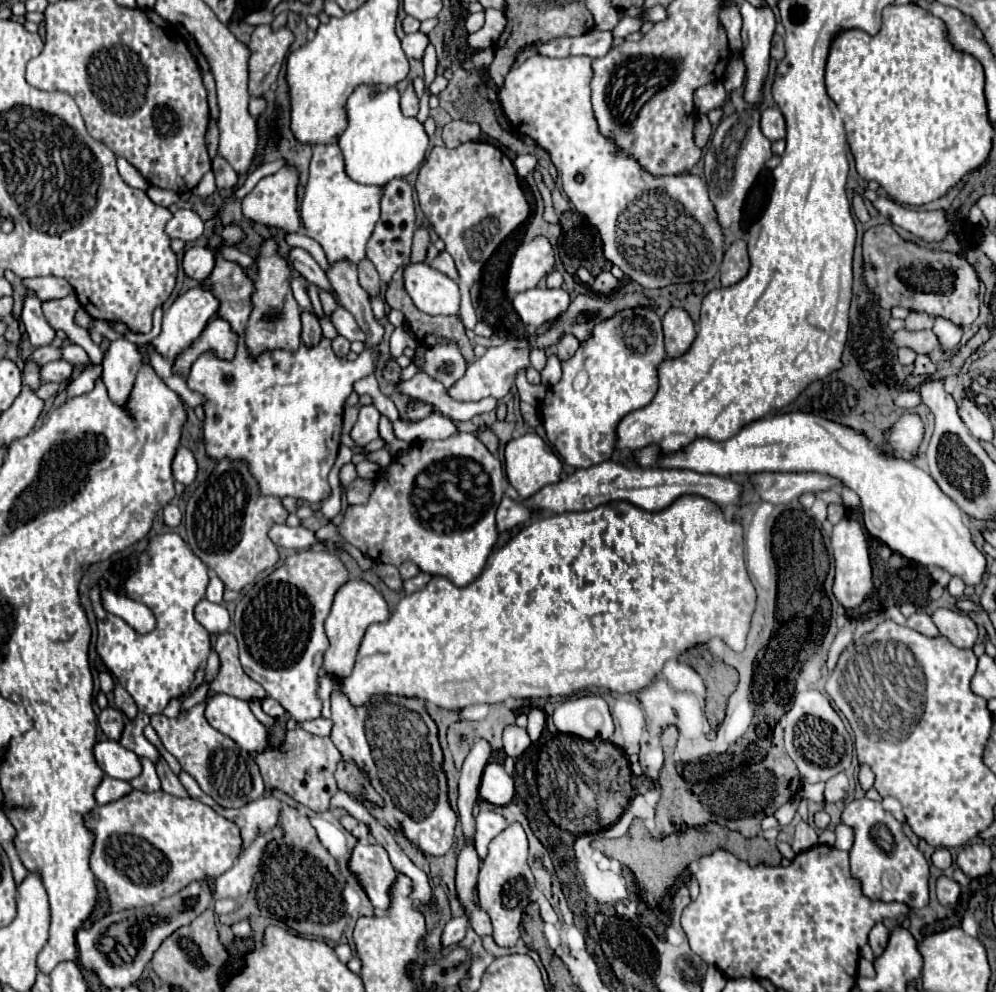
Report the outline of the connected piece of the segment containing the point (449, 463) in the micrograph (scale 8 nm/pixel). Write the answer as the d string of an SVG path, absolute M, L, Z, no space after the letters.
M458 433L454 439L444 441L426 439L416 443L410 453L394 457L392 463L380 471L368 503L346 509L340 533L350 545L374 561L412 561L420 571L446 577L454 585L464 587L480 575L498 539L494 515L502 495L502 463L486 449L476 433Z

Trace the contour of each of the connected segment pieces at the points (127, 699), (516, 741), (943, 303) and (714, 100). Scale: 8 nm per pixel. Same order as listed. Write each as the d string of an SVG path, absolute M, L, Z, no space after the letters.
M116 685L114 687L114 699L116 699L116 709L120 709L128 719L134 719L138 715L136 703L132 701L130 693L122 685Z
M508 725L504 729L504 751L510 757L520 757L528 751L528 747L532 745L528 731L524 727L518 725Z
M876 225L864 233L864 263L864 281L884 309L900 305L912 311L926 311L946 317L958 327L970 325L978 317L978 275L958 255L918 247L904 241L892 227Z
M720 81L716 83L708 83L704 87L698 87L694 93L694 105L698 113L708 113L714 107L720 107L724 103L726 97L726 89Z

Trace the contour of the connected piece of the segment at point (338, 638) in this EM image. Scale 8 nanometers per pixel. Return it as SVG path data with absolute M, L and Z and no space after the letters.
M348 579L334 597L332 603L332 611L326 619L326 635L330 639L330 647L324 655L324 671L334 673L338 677L346 677L350 675L352 667L354 667L354 655L358 653L360 641L368 629L370 623L382 623L390 617L388 605L384 601L384 597L380 595L380 591L376 587L372 587L368 581L364 579Z

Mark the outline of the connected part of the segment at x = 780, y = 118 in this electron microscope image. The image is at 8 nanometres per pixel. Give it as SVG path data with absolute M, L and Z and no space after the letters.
M778 107L764 109L764 111L762 111L762 117L760 117L760 129L762 129L764 137L770 139L770 141L776 141L776 139L784 139L784 137L786 137L784 115L780 113Z

